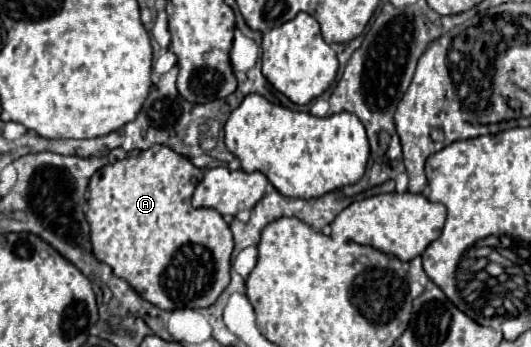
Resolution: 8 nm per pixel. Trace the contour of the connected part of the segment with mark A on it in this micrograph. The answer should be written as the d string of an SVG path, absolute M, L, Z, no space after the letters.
M153 145L139 155L105 165L89 181L87 223L91 227L89 241L93 255L97 261L107 263L113 273L125 279L145 301L161 307L163 311L211 307L229 285L233 235L215 209L193 209L191 195L201 179L203 171L187 157L165 145Z

